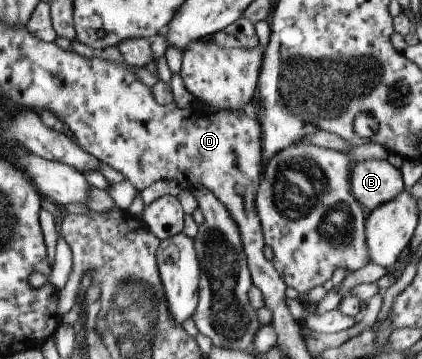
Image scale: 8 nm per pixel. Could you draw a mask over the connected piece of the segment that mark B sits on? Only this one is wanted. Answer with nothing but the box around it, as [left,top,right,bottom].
[349,159,405,214]

